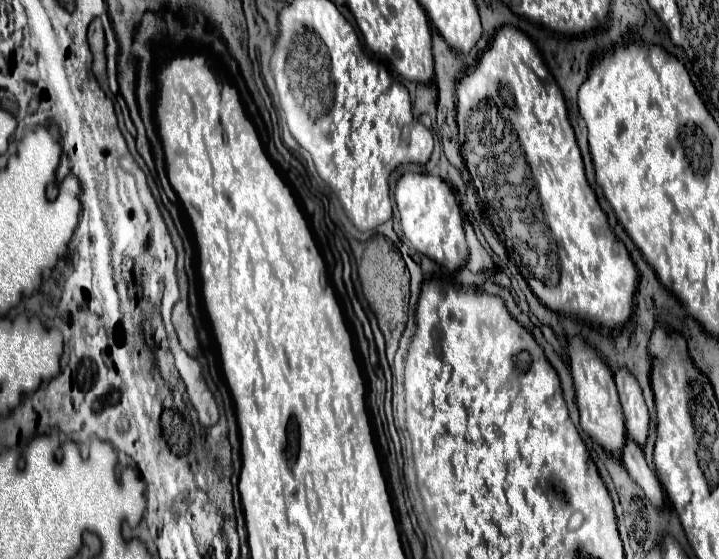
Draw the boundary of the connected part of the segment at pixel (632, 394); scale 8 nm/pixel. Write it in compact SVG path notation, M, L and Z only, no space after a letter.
M613 368L613 372L615 372L615 384L619 390L623 414L625 414L627 436L643 446L649 430L649 414L643 400L643 392L629 370Z

